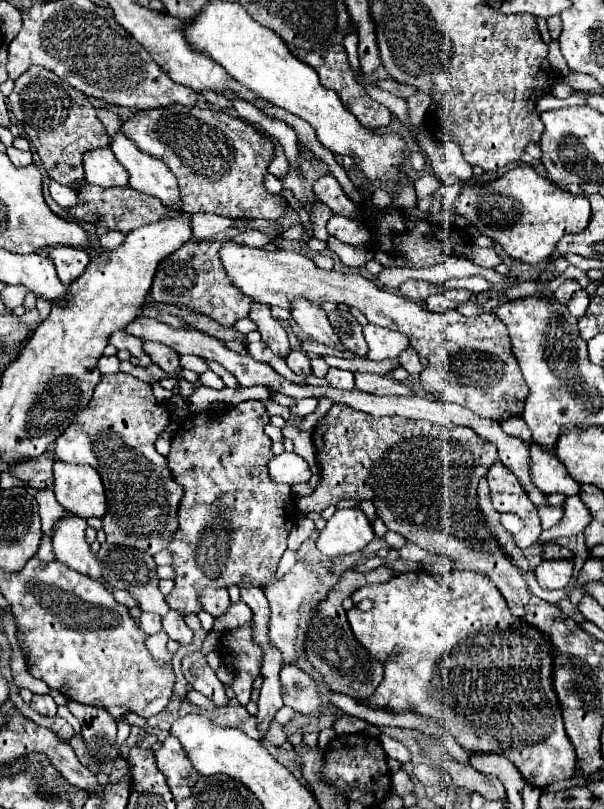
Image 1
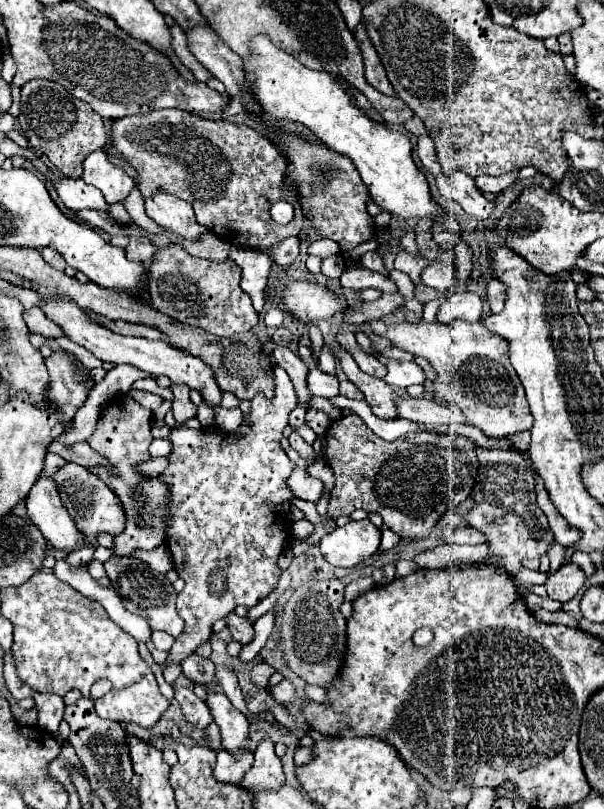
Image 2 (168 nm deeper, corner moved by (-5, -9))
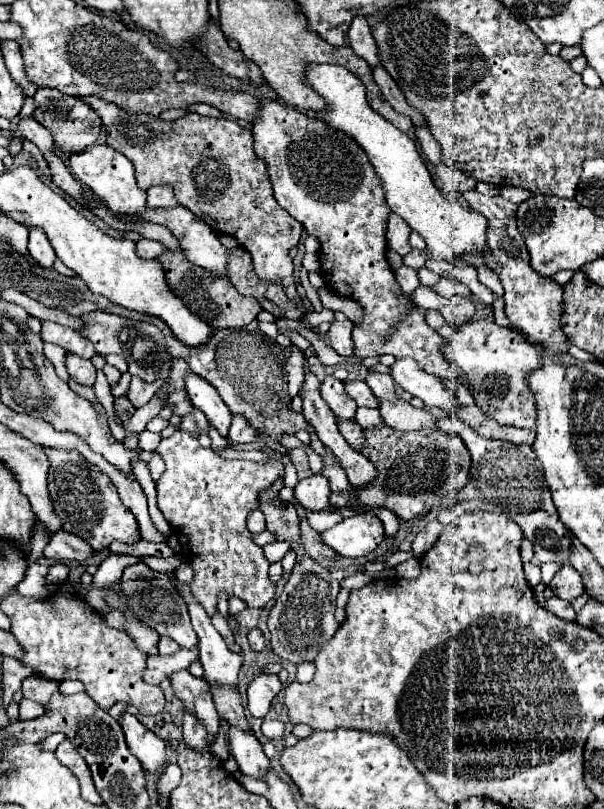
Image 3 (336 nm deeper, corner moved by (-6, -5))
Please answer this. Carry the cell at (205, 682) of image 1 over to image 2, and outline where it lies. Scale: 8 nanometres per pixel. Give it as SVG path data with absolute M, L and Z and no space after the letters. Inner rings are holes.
M208 691L206 703L214 717L214 723L220 727L224 749L228 749L232 753L246 749L248 719L230 703L230 699L224 693Z

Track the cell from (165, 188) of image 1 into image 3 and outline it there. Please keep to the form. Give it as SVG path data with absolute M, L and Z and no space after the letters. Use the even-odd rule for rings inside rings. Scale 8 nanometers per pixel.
M175 207L175 209L149 208L145 213L140 213L139 215L133 214L133 217L138 216L147 219L147 221L151 221L151 223L165 225L165 227L179 239L185 257L187 257L193 265L197 265L197 267L201 267L201 269L205 269L205 271L209 271L213 277L229 279L227 273L225 273L225 267L227 267L227 263L229 263L229 249L219 241L217 233L215 233L213 229L209 229L207 223L203 223L203 219L197 219L197 217L195 217L191 211L187 211L185 207Z

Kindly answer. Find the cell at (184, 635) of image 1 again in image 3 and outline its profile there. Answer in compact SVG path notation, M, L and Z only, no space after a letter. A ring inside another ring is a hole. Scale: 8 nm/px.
M211 685L211 691L213 691L213 699L219 711L219 717L225 719L229 725L245 727L247 731L251 731L251 725L243 713L239 691L233 687L221 687L221 685Z

